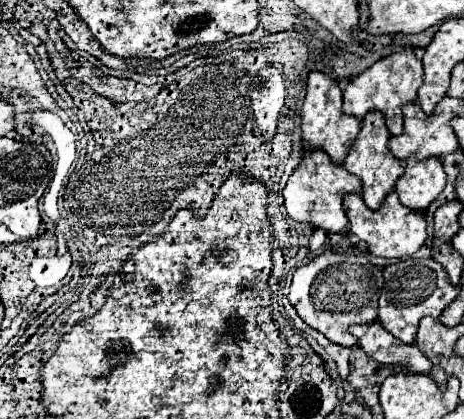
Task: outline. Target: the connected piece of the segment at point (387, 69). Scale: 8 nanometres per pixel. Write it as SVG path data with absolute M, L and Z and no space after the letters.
M404 49L400 53L392 53L380 61L376 61L370 69L350 79L344 91L344 113L362 119L368 111L382 111L386 117L386 127L392 135L400 135L404 131L402 123L402 107L416 101L418 89L422 87L424 71L422 61L414 55L412 49Z

